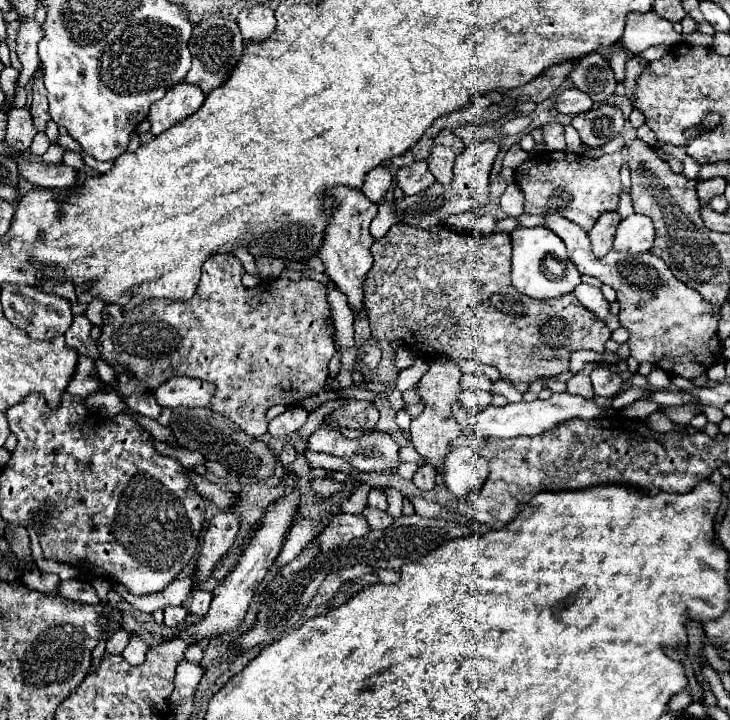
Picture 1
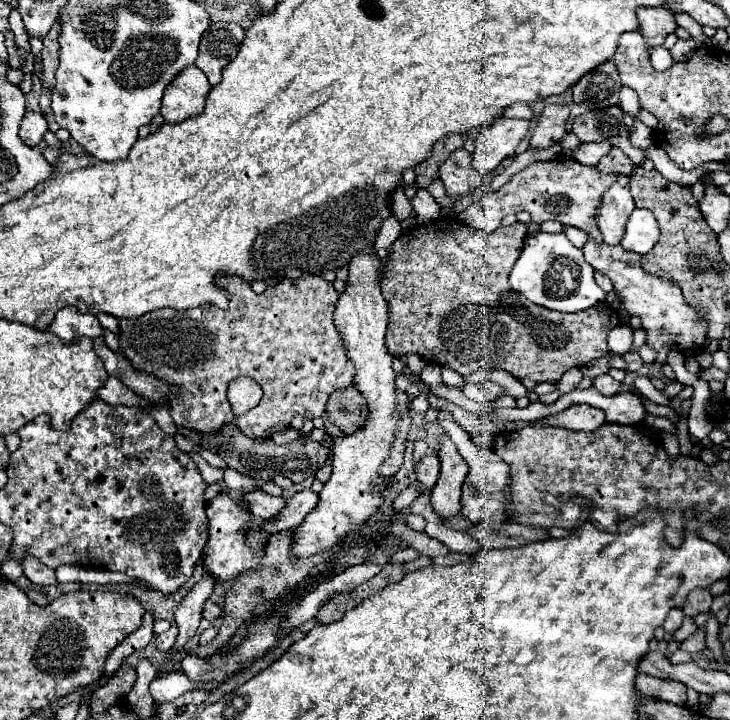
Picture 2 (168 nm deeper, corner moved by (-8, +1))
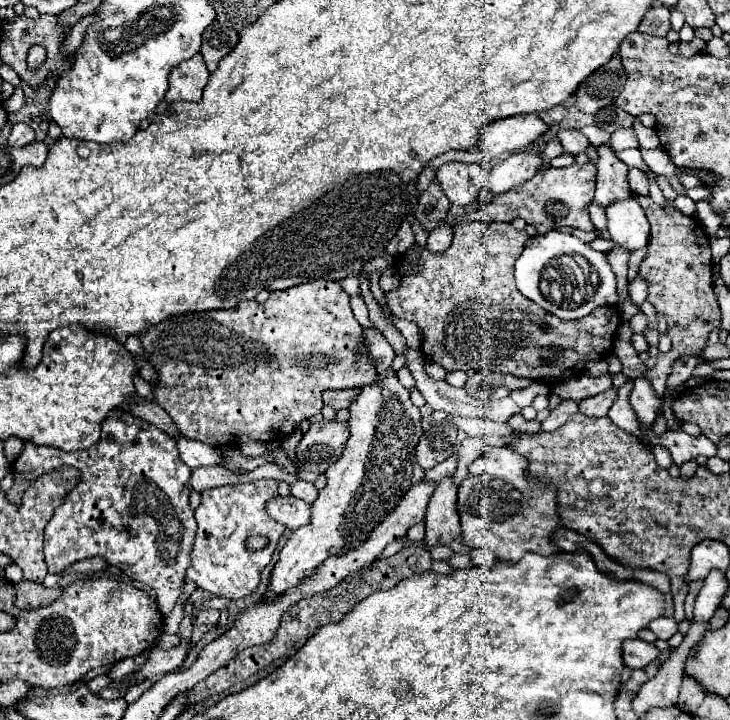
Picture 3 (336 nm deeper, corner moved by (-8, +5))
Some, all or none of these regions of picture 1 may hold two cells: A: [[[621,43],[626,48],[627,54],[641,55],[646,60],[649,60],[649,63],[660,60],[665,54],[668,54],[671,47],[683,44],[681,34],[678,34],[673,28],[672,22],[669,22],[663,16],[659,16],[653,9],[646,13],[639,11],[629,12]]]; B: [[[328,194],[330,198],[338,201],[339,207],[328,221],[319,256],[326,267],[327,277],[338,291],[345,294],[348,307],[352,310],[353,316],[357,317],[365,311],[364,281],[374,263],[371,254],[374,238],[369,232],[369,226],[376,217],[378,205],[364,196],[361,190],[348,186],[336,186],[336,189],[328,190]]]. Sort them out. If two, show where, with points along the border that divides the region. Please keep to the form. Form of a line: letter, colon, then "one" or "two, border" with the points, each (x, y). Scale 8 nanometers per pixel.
A: two, border (669, 48), (666, 45), (656, 44), (646, 48), (641, 54)
B: one

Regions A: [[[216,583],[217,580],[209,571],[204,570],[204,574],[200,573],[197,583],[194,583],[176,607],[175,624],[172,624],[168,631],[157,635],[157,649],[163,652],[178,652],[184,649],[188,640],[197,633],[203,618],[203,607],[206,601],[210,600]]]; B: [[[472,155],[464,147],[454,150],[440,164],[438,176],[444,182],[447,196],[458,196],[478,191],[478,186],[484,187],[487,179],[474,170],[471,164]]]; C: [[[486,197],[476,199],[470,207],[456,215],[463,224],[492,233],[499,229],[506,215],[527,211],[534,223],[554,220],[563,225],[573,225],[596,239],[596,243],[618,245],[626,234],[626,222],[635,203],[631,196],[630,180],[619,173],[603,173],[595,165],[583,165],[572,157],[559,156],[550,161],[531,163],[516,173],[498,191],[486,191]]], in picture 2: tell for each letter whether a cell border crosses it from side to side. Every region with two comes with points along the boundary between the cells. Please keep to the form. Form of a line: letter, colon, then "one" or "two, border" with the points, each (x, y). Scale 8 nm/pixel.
A: two, border (176, 623), (178, 629), (177, 637), (170, 650)
B: one
C: two, border (619, 174), (603, 193), (595, 217), (596, 226), (605, 241)

